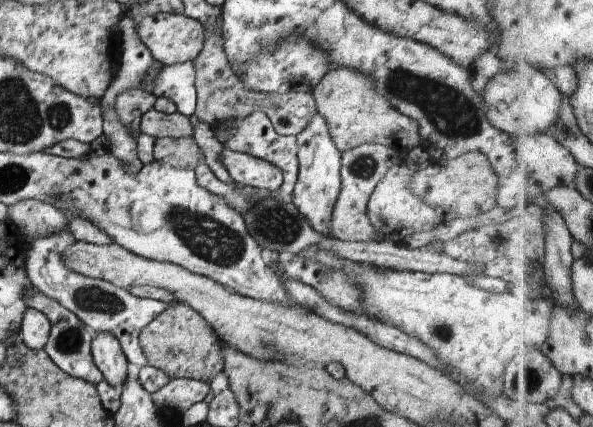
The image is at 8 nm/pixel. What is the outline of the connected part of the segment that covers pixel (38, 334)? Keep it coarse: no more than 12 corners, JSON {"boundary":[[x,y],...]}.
{"boundary":[[33,307],[25,311],[19,334],[30,349],[44,350],[50,320]]}

